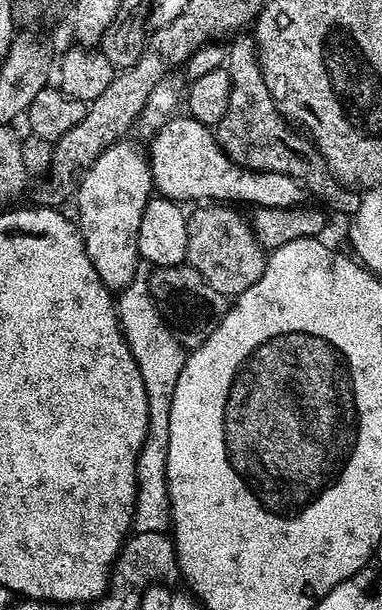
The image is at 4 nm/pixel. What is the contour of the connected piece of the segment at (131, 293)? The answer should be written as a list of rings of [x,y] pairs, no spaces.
[[[134,280],[128,284],[125,291],[116,301],[116,310],[120,320],[120,326],[123,335],[126,337],[126,343],[130,346],[132,357],[140,369],[140,377],[144,381],[144,389],[148,397],[148,433],[142,446],[142,451],[138,454],[138,468],[136,469],[136,497],[134,498],[134,518],[132,527],[134,531],[140,533],[160,533],[169,532],[172,527],[170,517],[170,490],[168,489],[168,477],[166,476],[166,466],[168,465],[168,437],[170,436],[170,410],[172,409],[172,397],[176,393],[176,381],[180,381],[180,373],[186,364],[187,352],[181,343],[170,330],[155,296],[152,294],[151,285],[136,283]]]

